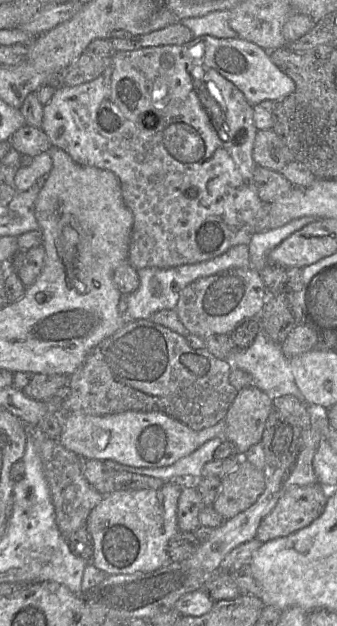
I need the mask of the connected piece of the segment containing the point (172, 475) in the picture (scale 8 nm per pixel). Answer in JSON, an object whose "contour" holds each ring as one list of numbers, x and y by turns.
{"contour":[[213,438,205,442,193,453,166,467,133,467,112,460,105,460,103,462,103,465,105,469,108,470,125,471,129,473,159,478,164,481,172,481,177,477,182,476,194,476,202,478,203,466,207,462,213,460,213,453,215,452,216,448,222,443,222,440,223,438]]}

